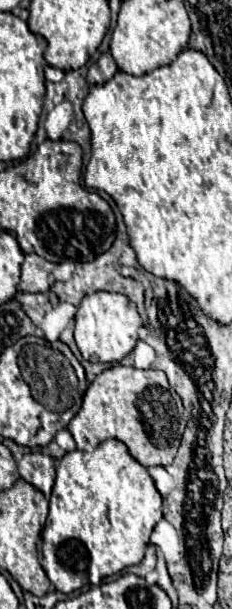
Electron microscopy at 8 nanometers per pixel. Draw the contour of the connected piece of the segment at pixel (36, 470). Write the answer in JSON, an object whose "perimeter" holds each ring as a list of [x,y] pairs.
{"perimeter":[[[30,452],[24,454],[22,460],[18,462],[18,472],[20,476],[30,482],[34,488],[38,488],[44,496],[50,496],[50,490],[54,486],[56,470],[54,470],[54,458],[42,452]]]}

